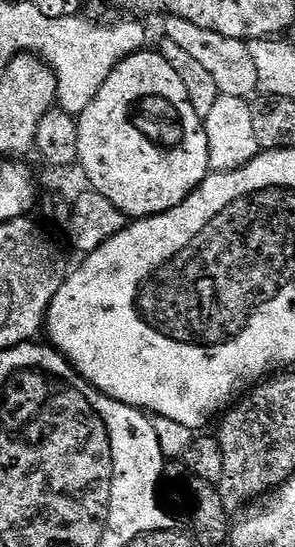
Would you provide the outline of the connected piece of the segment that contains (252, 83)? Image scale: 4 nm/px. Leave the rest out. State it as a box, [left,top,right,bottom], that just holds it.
[164,16,258,100]

